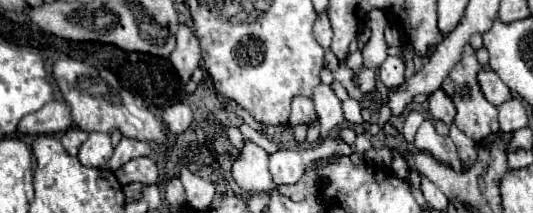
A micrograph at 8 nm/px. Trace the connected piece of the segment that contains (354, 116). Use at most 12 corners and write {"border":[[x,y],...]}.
{"border":[[362,101],[342,103],[344,117],[354,125],[364,123],[360,115]]}

